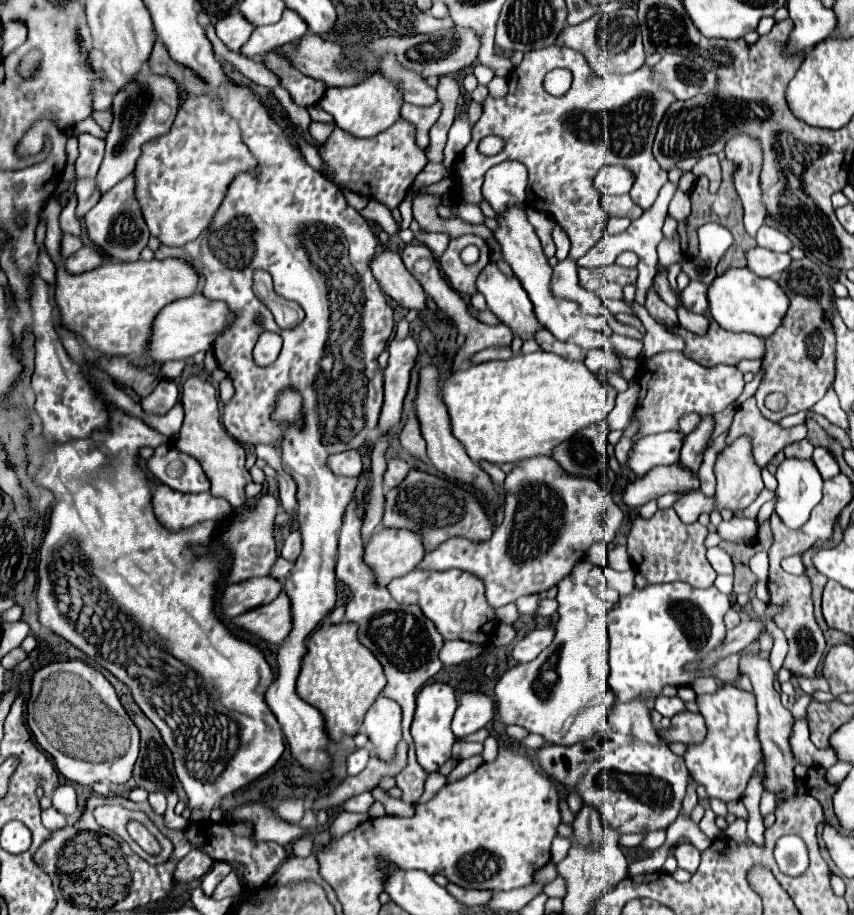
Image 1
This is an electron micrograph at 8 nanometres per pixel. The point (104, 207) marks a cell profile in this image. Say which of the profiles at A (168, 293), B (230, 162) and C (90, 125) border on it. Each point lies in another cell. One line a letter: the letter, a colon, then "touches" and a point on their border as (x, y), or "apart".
A: touches (123, 262)
B: touches (139, 205)
C: apart

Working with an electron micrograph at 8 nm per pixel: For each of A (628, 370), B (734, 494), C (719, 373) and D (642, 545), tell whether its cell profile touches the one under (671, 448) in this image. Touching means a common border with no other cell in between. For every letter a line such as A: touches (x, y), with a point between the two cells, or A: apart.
A: apart
B: apart
C: touches (658, 433)
D: apart

